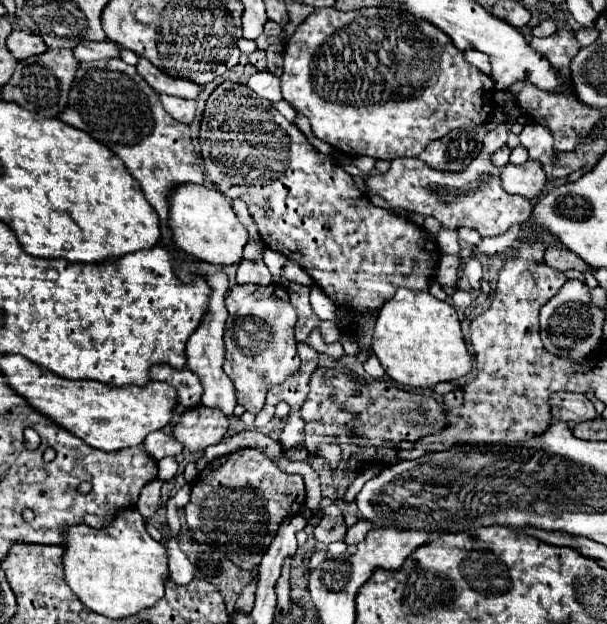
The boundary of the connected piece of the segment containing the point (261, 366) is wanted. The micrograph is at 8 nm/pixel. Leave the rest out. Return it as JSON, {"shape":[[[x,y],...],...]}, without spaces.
{"shape":[[[235,285],[225,299],[229,319],[225,323],[225,363],[223,369],[233,381],[237,403],[251,413],[259,413],[265,405],[265,393],[289,375],[299,371],[299,355],[295,341],[295,309],[289,293],[281,285]]]}

